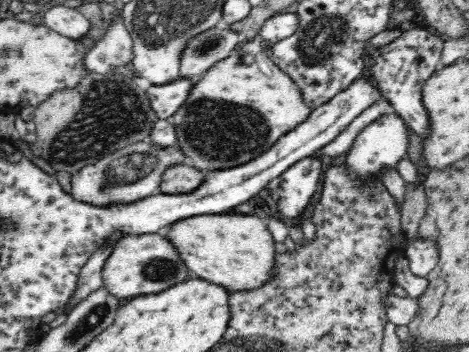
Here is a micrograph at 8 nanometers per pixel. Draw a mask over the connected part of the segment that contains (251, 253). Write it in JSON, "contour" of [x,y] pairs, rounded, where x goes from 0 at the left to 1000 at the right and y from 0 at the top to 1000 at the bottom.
{"contour":[[[531,608],[416,611],[375,628],[354,670],[407,776],[473,813],[486,832],[537,827],[584,787],[586,685],[569,628]]]}

